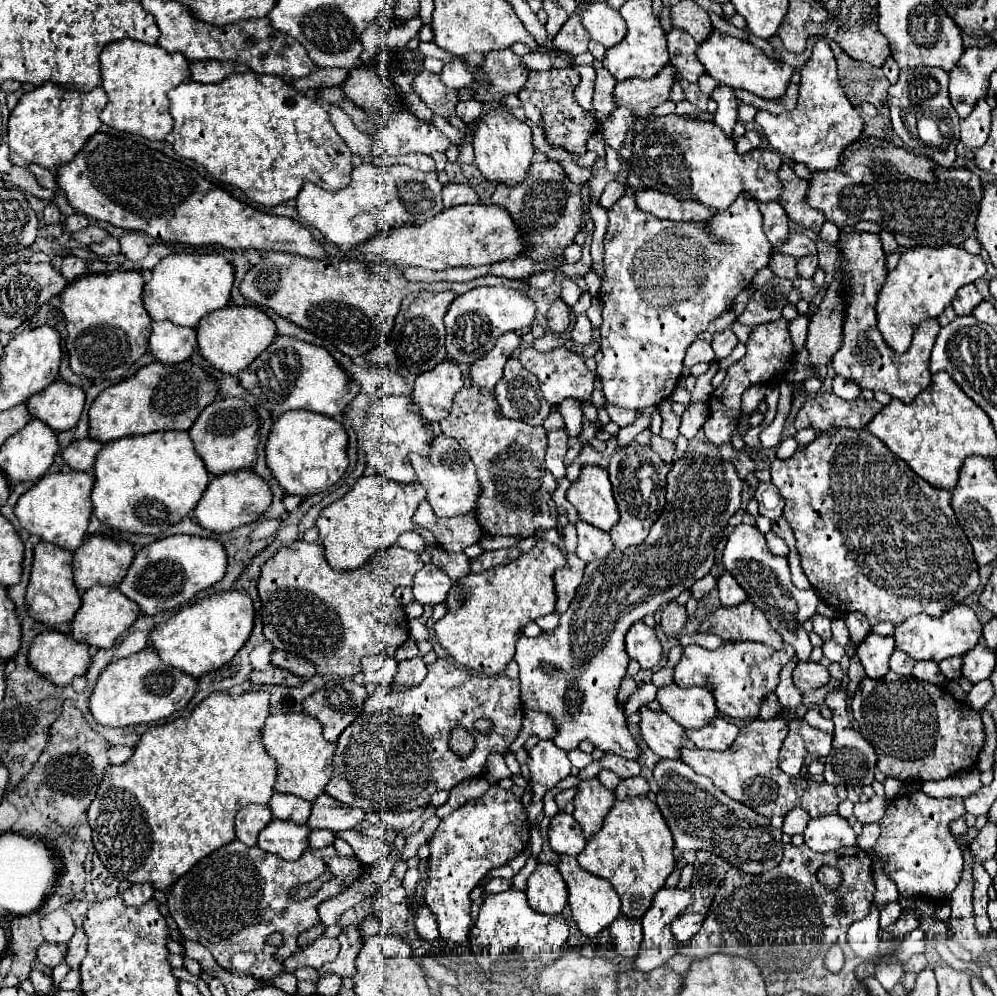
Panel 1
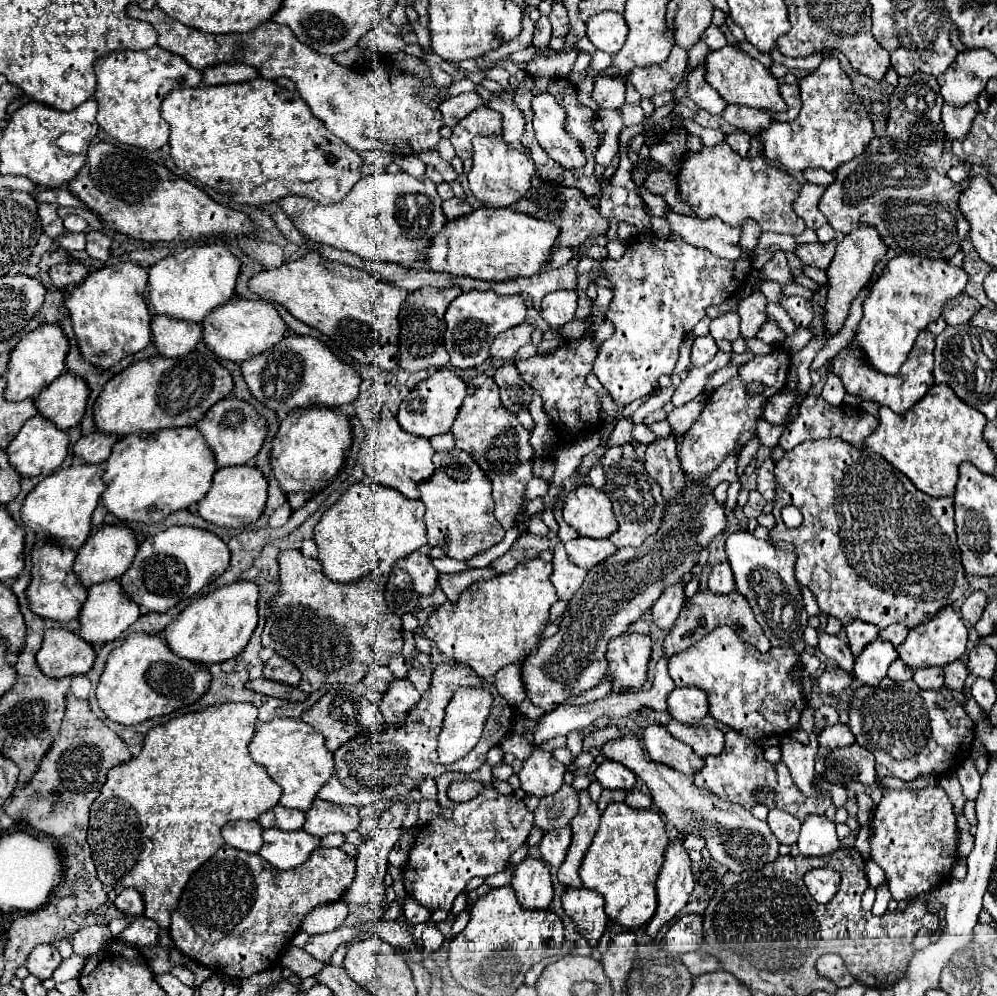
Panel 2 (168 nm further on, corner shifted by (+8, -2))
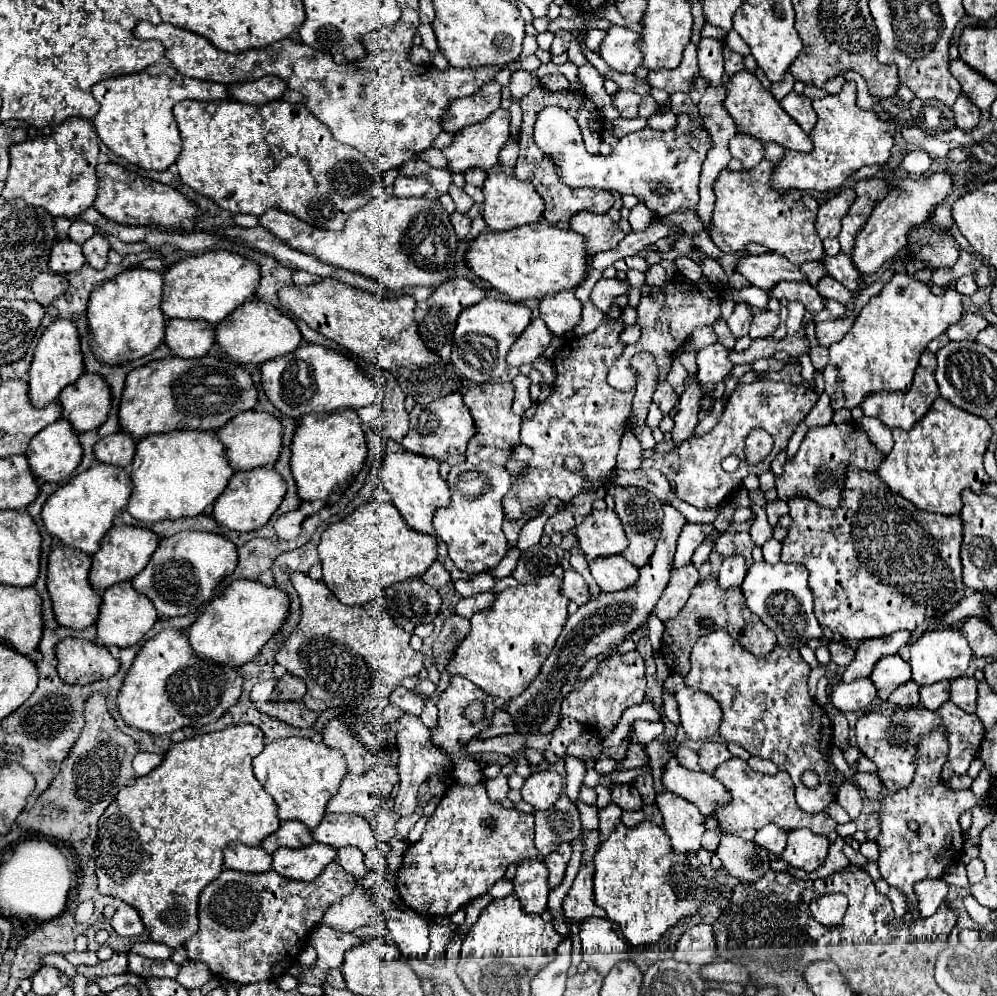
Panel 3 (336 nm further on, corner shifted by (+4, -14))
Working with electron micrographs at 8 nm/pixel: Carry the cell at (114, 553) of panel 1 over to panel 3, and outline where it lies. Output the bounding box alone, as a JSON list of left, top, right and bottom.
[91,526,159,592]

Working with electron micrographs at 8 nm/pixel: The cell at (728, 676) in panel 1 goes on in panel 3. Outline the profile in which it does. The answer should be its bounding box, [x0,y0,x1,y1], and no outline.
[687,632,835,812]

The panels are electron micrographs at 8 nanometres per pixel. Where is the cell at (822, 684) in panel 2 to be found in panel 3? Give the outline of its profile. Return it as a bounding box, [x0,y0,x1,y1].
[831,678,877,712]

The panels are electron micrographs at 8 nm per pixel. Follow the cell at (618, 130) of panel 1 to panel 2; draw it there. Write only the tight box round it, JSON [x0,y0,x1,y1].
[619,104,645,126]

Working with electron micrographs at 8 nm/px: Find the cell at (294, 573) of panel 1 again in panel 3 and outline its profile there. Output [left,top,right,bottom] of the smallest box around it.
[275,572,423,712]

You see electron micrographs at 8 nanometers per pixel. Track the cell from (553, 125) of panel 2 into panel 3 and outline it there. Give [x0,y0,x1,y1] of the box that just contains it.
[535,106,713,218]

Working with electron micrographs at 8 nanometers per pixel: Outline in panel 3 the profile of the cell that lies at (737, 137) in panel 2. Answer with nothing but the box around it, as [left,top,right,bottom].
[729,134,765,170]

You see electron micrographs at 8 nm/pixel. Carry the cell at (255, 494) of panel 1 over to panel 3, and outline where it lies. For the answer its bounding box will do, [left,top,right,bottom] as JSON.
[213,468,287,532]

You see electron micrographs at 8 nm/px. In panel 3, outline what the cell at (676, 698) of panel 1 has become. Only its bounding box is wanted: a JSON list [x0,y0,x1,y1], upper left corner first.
[677,688,723,740]

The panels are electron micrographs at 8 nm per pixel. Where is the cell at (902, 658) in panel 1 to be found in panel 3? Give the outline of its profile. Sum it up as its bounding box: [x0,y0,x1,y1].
[889,682,919,710]

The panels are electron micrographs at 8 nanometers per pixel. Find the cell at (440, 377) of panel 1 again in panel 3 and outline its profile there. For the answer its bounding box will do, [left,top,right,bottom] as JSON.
[401,392,477,466]

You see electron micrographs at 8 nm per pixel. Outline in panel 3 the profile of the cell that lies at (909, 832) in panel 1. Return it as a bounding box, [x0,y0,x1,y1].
[877,728,977,908]

